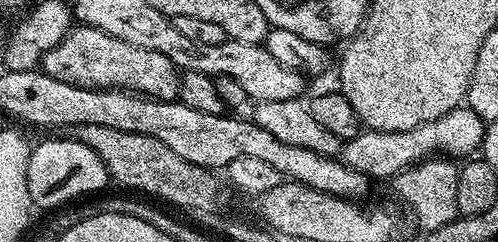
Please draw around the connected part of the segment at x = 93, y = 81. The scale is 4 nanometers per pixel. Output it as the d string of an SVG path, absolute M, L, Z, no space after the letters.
M83 23L69 29L57 45L46 51L42 69L54 79L62 79L62 83L81 85L87 89L126 89L146 97L156 97L159 101L177 100L180 91L180 73L176 65L166 59L166 55L158 55L158 51L146 51L146 47L134 47L134 43L122 43L122 39L114 39L114 35L106 35L106 31L98 31Z

